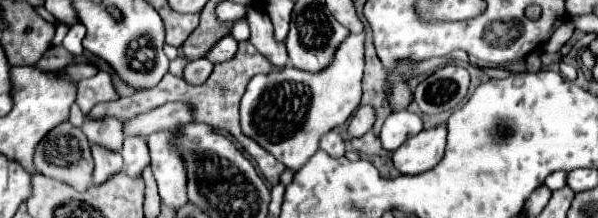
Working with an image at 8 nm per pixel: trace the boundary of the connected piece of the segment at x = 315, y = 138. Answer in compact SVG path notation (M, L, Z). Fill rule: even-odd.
M363 33L349 35L349 39L337 49L333 63L317 75L285 67L285 71L273 75L253 77L241 99L243 133L283 161L285 167L297 171L319 149L321 135L345 123L359 105L365 63L363 39Z

